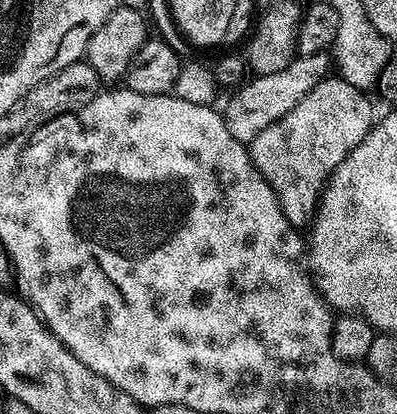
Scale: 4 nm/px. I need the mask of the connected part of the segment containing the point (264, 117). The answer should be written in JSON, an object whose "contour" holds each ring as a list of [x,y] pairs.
{"contour":[[[328,51],[319,54],[307,54],[306,56],[297,56],[283,70],[275,70],[275,74],[265,74],[248,79],[237,91],[232,93],[233,96],[223,107],[225,125],[227,130],[231,130],[231,138],[235,138],[240,144],[248,146],[253,139],[271,122],[279,122],[283,114],[291,114],[315,86],[324,80],[331,72],[331,56]]]}

